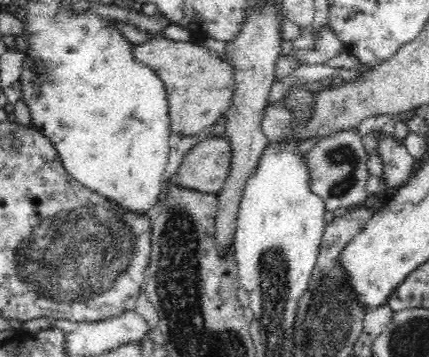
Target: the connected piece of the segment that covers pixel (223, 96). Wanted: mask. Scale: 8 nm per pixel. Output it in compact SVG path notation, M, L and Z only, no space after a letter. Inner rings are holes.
M166 37L151 39L147 43L133 46L134 60L149 66L164 83L168 100L171 132L182 137L193 137L204 129L212 128L222 115L228 112L235 89L232 67L226 58L218 58L212 50L198 43L198 39L191 41L173 41Z

